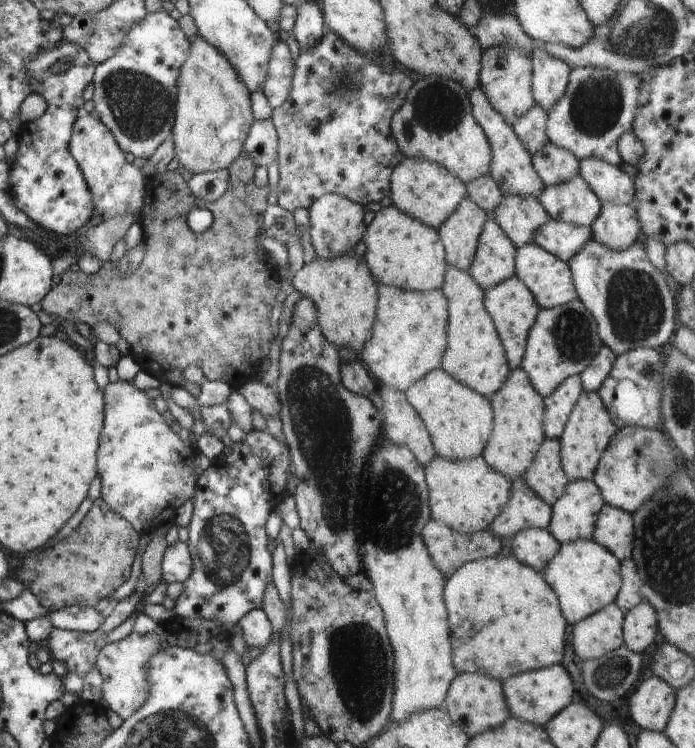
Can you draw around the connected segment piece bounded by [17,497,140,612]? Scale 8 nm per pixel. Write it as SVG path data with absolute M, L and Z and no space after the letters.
M99 497L93 502L82 522L66 538L39 554L36 552L36 554L26 556L17 579L28 586L38 602L48 612L66 608L67 605L96 608L100 600L110 600L114 591L130 578L132 562L136 555L139 539L140 535L134 530L134 527L126 519L116 514Z

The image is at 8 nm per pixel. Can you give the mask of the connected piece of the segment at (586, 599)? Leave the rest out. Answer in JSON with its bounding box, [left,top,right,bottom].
[543,539,622,625]

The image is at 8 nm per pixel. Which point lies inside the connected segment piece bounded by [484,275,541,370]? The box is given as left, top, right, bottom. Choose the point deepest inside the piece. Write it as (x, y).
(512, 307)

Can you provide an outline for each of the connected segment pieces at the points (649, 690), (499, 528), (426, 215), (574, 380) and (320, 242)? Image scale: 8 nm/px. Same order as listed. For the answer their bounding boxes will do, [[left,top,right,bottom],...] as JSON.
[[628,673,676,732],[489,478,552,539],[390,157,467,230],[543,375,582,439],[309,193,367,258]]

